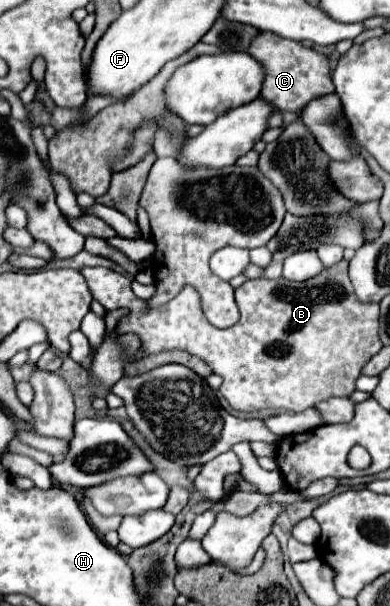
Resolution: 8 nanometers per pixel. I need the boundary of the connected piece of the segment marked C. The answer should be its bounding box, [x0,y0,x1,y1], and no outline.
[248,33,334,111]

